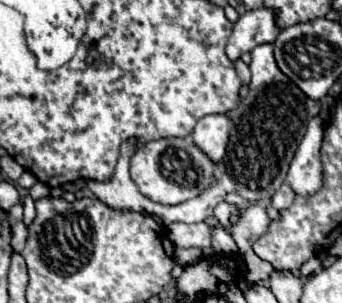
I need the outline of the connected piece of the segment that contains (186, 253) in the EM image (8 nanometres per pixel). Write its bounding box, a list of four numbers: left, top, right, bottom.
[175,249,203,267]

